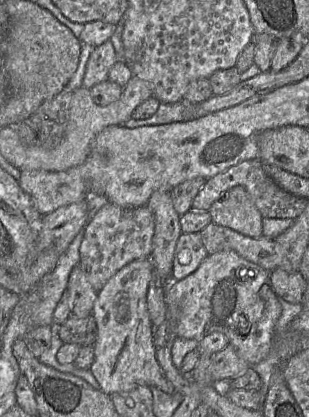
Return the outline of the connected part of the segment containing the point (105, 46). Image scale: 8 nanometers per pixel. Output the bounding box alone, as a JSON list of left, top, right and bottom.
[83,40,119,90]

